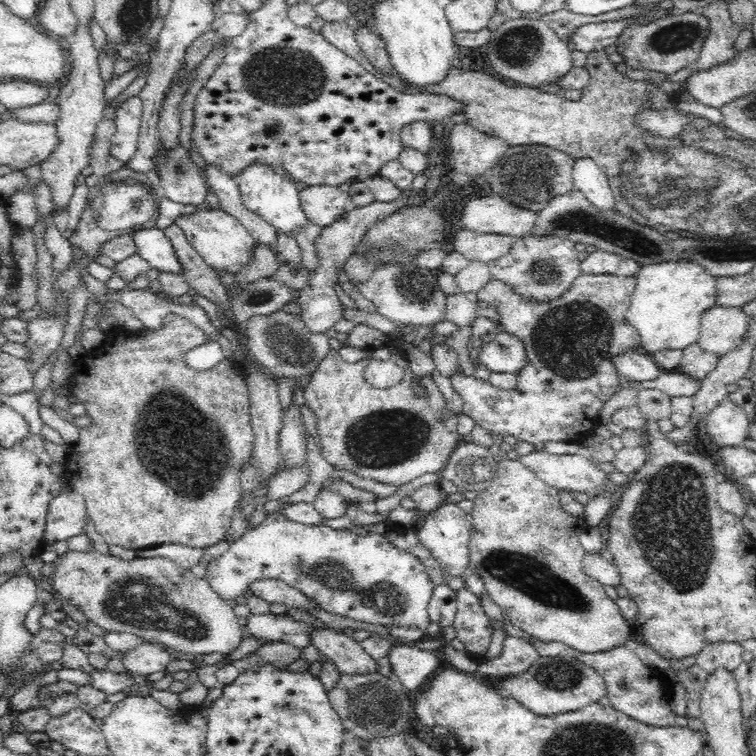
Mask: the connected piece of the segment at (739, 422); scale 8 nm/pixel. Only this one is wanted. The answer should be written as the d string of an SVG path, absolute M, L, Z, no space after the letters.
M730 397L723 398L703 420L705 430L719 447L743 446L749 438L749 418Z

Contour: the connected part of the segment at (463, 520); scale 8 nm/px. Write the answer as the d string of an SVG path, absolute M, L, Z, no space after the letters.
M446 500L439 508L430 511L425 518L424 524L418 528L418 539L437 561L446 574L455 577L463 577L468 570L469 540L471 535L471 517L458 508L457 504L452 504Z

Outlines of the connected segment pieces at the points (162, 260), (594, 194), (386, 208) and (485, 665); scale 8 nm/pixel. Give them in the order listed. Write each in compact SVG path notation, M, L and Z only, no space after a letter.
M149 224L136 228L130 235L137 246L137 253L148 261L151 269L184 276L171 240L166 238L163 230Z
M580 157L573 164L574 188L586 196L586 199L598 209L598 211L613 211L615 197L609 184L607 174L596 165L590 157Z
M414 189L401 190L399 199L391 203L374 201L371 204L363 207L356 207L351 210L345 217L330 224L328 227L322 228L322 232L316 238L314 247L319 258L319 265L317 269L309 271L309 277L306 278L306 283L300 289L300 294L296 300L301 308L298 315L304 325L312 331L312 333L325 333L329 328L335 325L337 320L342 316L342 309L344 305L338 299L336 291L334 291L334 284L338 283L338 270L345 266L348 257L354 253L356 245L362 240L366 232L373 226L374 222L382 220L386 214L392 214L396 210L400 210L407 206L410 198L414 198L417 192Z
M506 635L501 653L490 660L479 662L477 671L483 675L518 676L526 672L526 669L540 657L534 645L527 639Z

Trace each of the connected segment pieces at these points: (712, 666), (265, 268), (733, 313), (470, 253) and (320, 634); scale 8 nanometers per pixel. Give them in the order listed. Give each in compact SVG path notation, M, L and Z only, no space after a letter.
M715 642L696 654L695 664L703 668L708 675L720 667L733 671L743 661L744 652L744 647L739 642Z
M258 242L254 245L253 259L250 259L249 263L246 268L242 268L235 274L238 287L243 287L245 284L256 282L264 277L273 277L281 268L278 255L270 249L270 246Z
M715 304L702 313L697 342L704 352L720 358L742 342L748 319L749 316L739 308Z
M460 230L454 236L452 244L454 251L463 254L469 261L477 260L478 262L489 263L510 252L516 240L516 238L509 235Z
M315 628L311 632L311 645L317 648L321 656L325 656L327 660L331 660L341 673L350 675L366 674L377 671L378 665L353 637L347 636L340 630L332 628Z

